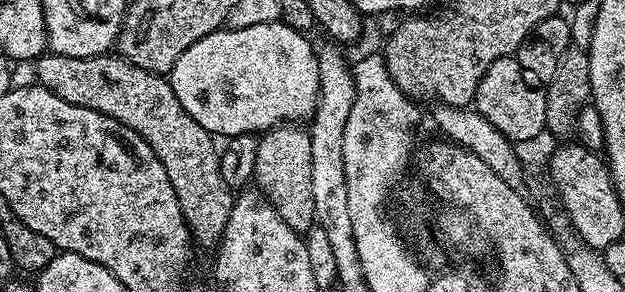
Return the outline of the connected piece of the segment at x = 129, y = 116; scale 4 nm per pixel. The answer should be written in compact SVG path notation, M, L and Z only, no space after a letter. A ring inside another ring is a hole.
M45 52L35 59L35 66L35 81L62 96L62 100L102 112L138 132L150 144L154 156L162 160L162 168L166 168L166 176L174 184L174 196L178 196L189 235L209 248L219 243L226 220L230 220L234 190L222 180L220 150L212 143L213 135L178 104L178 96L174 96L167 77L146 72L146 68L138 68L138 64L126 61L116 52L89 58Z

